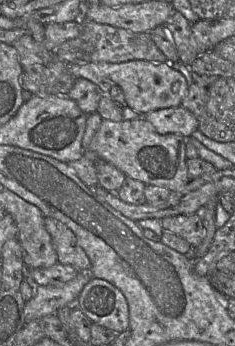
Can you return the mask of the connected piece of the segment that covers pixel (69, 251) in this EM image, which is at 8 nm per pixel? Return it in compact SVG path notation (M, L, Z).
M44 217L44 225L51 237L58 263L70 265L78 271L89 271L90 260L74 233L65 224L50 217Z

